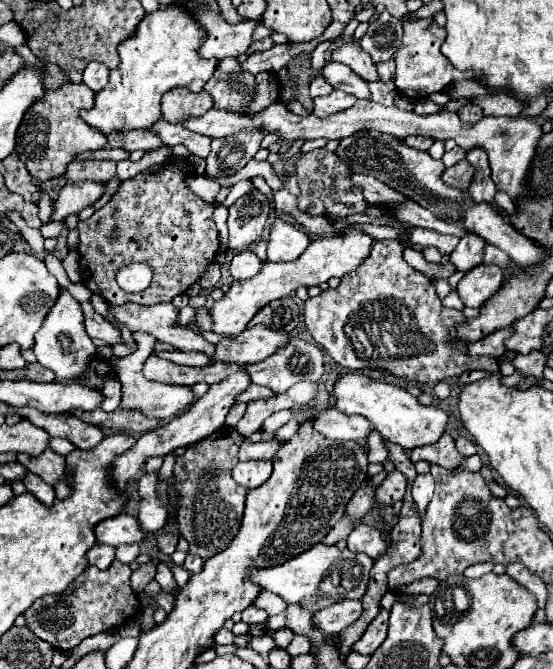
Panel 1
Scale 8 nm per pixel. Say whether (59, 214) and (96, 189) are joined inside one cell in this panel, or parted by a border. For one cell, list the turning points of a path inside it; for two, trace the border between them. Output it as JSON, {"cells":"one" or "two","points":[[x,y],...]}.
{"cells":"one","points":[[77,199]]}

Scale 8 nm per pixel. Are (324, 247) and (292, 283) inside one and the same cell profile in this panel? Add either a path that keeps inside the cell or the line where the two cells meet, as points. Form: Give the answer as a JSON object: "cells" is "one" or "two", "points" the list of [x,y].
{"cells":"one","points":[[309,265]]}

